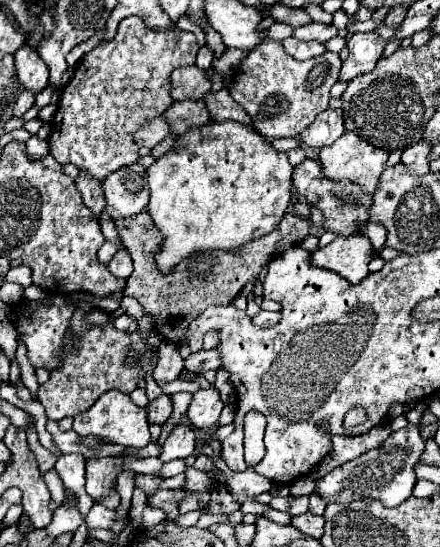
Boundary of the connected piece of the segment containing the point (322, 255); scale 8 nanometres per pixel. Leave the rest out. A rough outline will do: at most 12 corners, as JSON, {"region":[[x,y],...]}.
{"region":[[339,236],[311,254],[311,264],[351,284],[367,274],[367,236]]}

